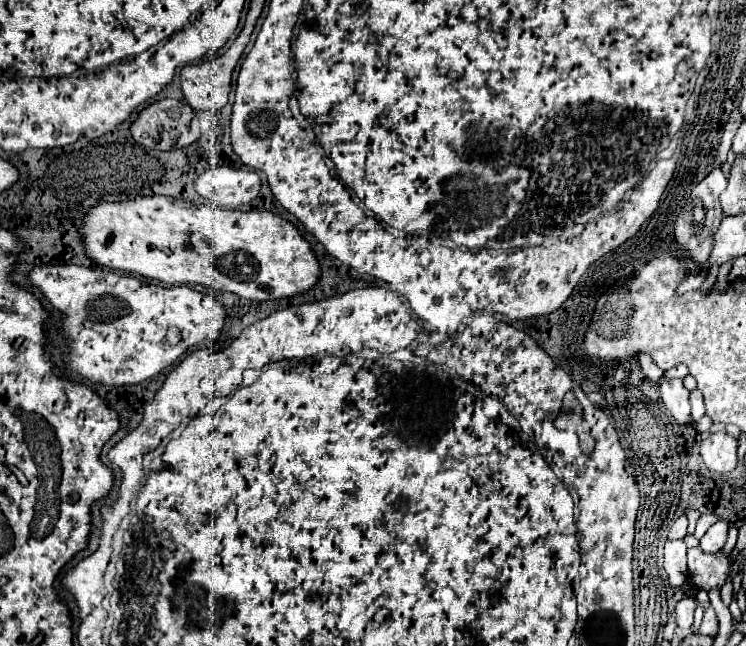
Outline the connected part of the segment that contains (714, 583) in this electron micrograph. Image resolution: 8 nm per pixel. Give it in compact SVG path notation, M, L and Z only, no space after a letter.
M700 547L688 549L688 579L696 589L722 587L730 575L730 557L724 551L704 553Z

